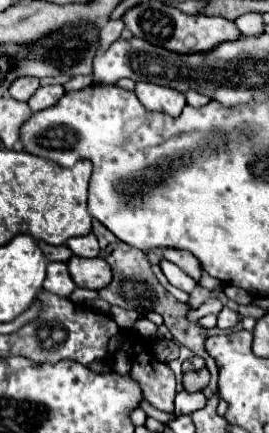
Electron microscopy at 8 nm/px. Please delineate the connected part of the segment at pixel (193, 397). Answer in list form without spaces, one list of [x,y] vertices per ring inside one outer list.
[[[181,391],[175,397],[175,415],[191,415],[197,409],[203,409],[207,405],[207,397],[197,391],[197,393],[187,393]]]

